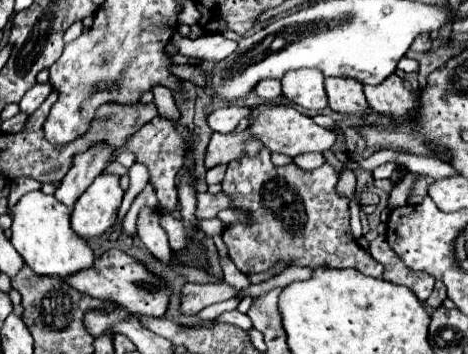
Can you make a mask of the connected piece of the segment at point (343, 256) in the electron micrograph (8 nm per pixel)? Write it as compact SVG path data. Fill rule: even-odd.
M267 149L257 157L231 161L221 183L223 191L233 197L231 207L249 211L255 217L253 225L225 227L223 241L229 247L231 261L243 273L263 273L279 259L289 259L299 267L355 267L369 277L383 277L383 265L379 265L351 235L349 201L335 195L337 177L339 173L329 163L313 171L303 171L291 163L275 167Z

